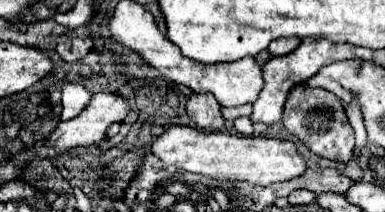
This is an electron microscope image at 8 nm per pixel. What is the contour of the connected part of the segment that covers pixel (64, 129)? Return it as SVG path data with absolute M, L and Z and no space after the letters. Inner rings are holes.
M100 92L100 94L94 94L90 104L72 120L68 122L60 122L56 126L56 130L50 134L48 140L44 140L42 144L36 144L28 154L20 154L16 156L18 160L28 160L32 156L40 156L40 158L56 158L64 152L68 152L70 148L78 148L78 146L92 146L100 140L104 140L106 136L106 128L114 122L122 122L128 114L128 102L118 96L118 94L112 94L112 92Z

